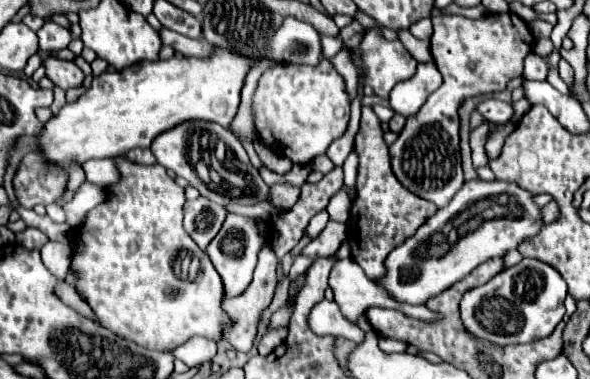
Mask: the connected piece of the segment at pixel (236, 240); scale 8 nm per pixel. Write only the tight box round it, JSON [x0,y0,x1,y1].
[205,213,269,299]

